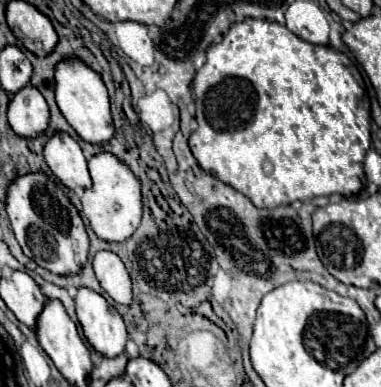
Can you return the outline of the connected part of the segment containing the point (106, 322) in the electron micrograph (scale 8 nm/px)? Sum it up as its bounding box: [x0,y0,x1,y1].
[76,287,126,357]

